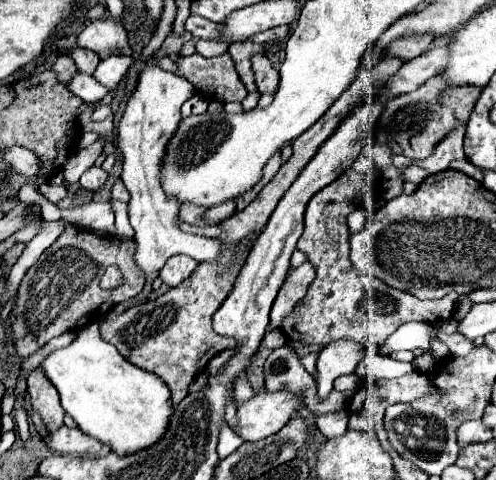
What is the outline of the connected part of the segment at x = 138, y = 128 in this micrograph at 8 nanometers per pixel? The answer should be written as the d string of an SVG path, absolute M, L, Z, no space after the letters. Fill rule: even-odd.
M150 64L140 72L138 86L126 104L124 116L118 126L118 146L124 154L122 182L132 196L128 202L128 216L134 228L134 242L136 242L134 262L146 278L156 278L164 262L174 254L188 254L198 262L204 260L216 262L216 256L220 256L220 242L216 238L194 236L178 228L180 204L164 196L158 178L160 158L164 156L166 144L176 132L176 126L182 118L180 108L194 94L196 88L186 78L180 78L172 72L166 72Z

